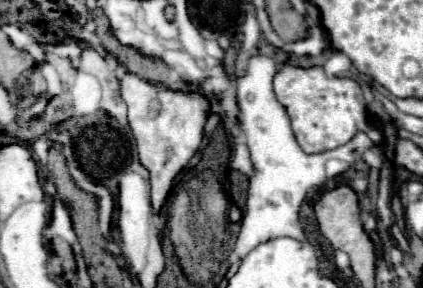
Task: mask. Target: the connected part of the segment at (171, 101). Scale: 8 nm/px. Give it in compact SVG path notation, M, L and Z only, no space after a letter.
M126 73L120 79L122 99L128 105L128 123L134 131L138 143L140 163L150 173L152 185L152 207L154 213L160 213L174 179L188 165L192 155L198 151L204 135L204 123L208 119L208 101L198 93L180 93L164 85L150 85L132 73Z

